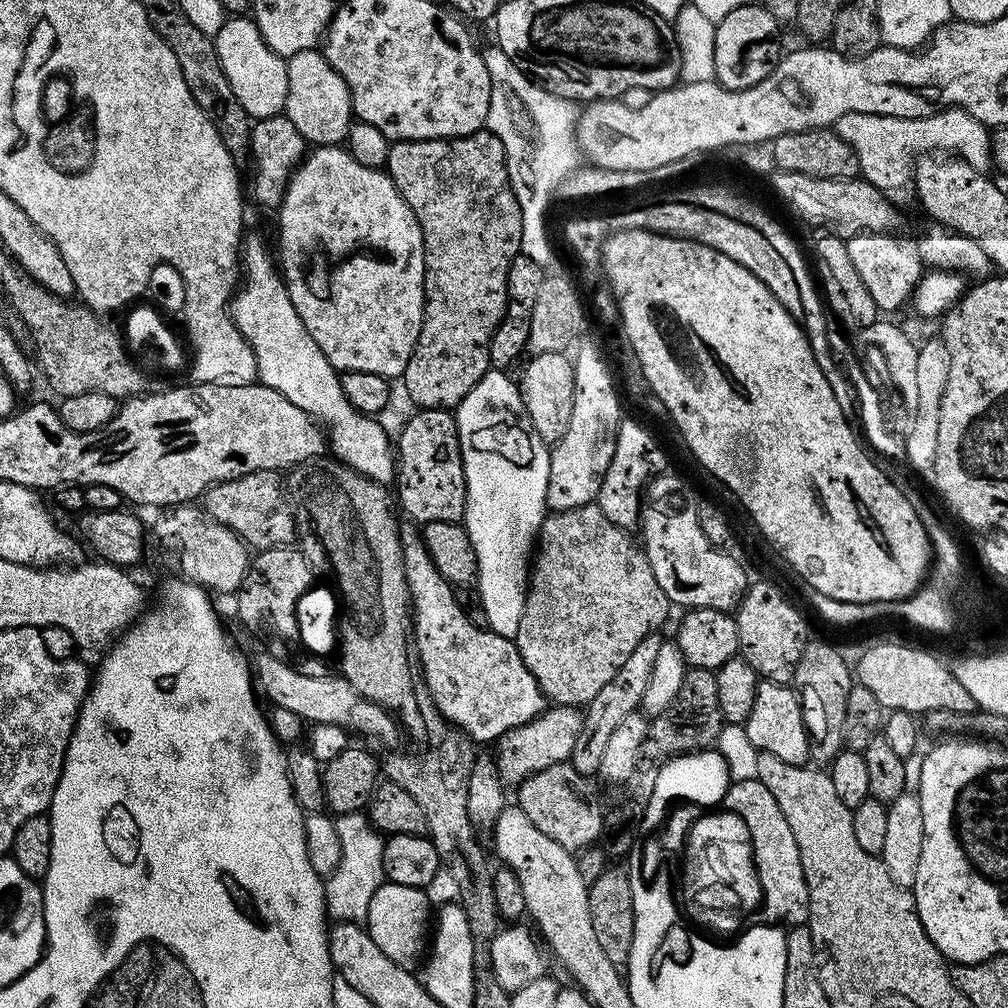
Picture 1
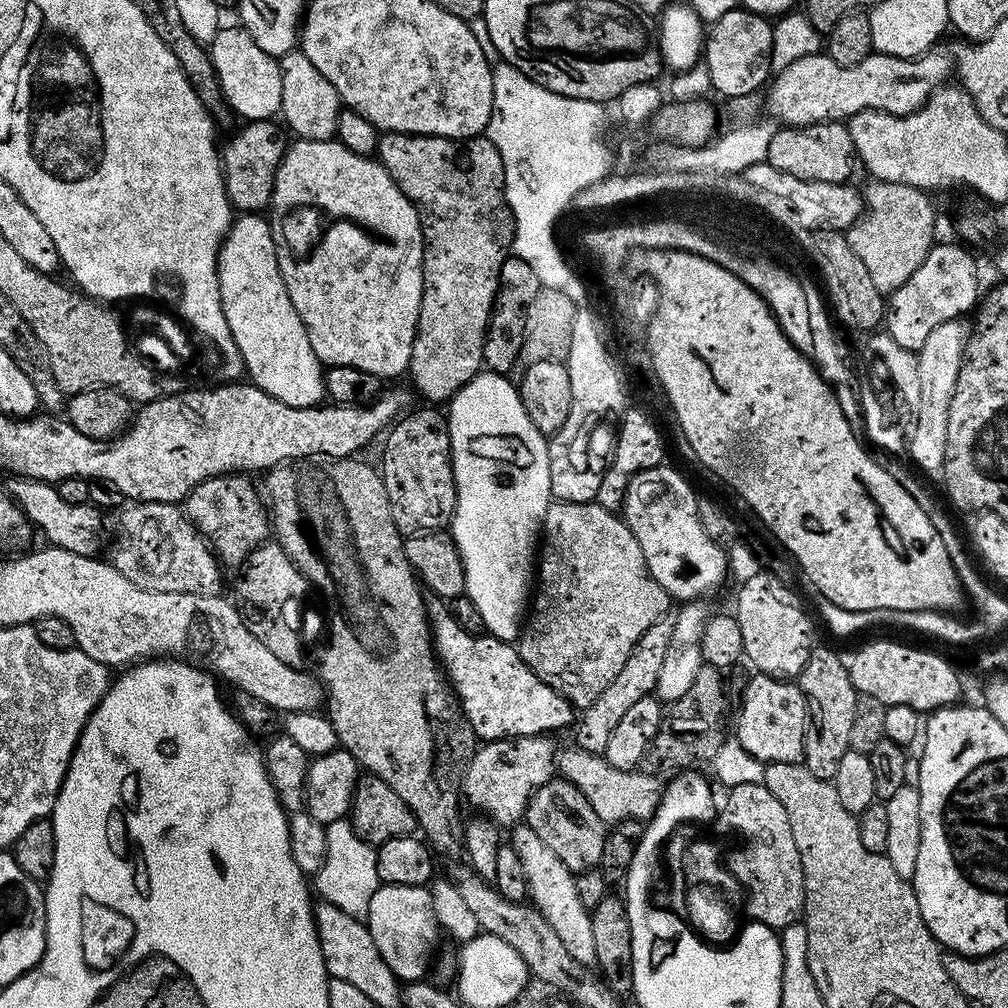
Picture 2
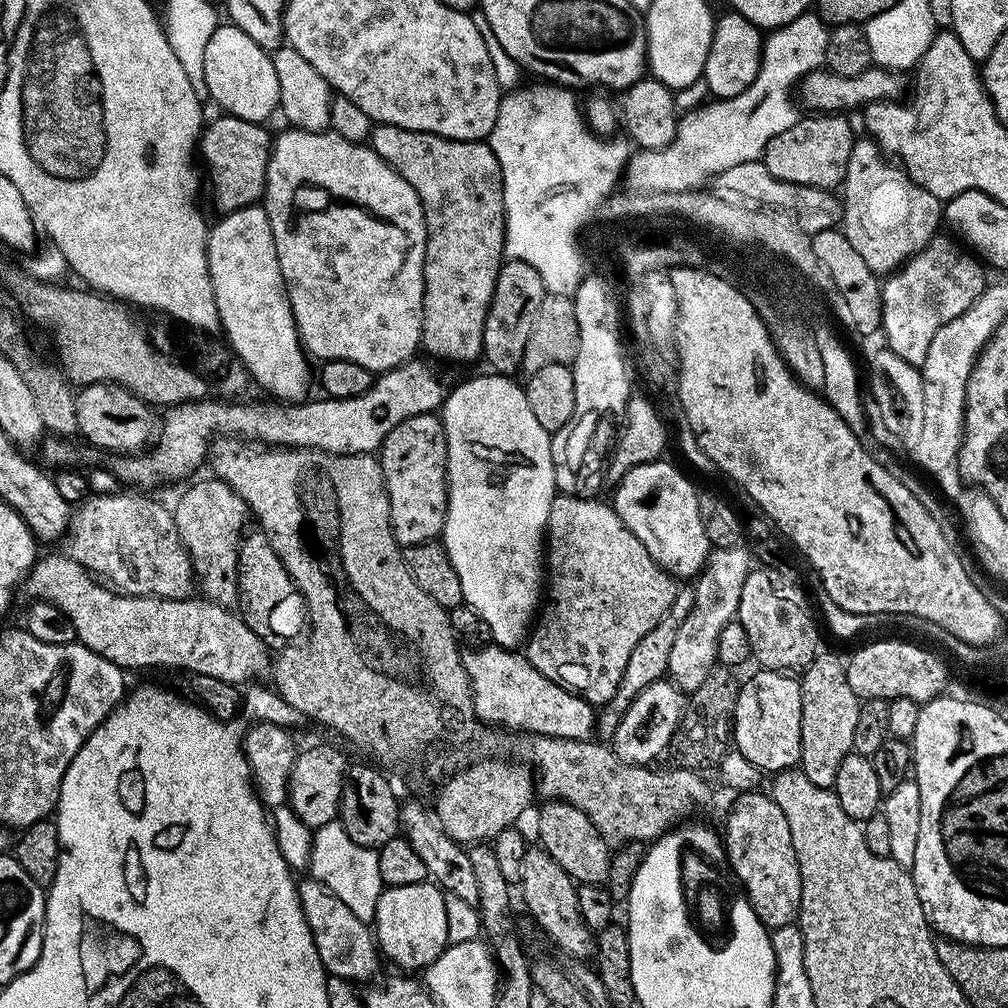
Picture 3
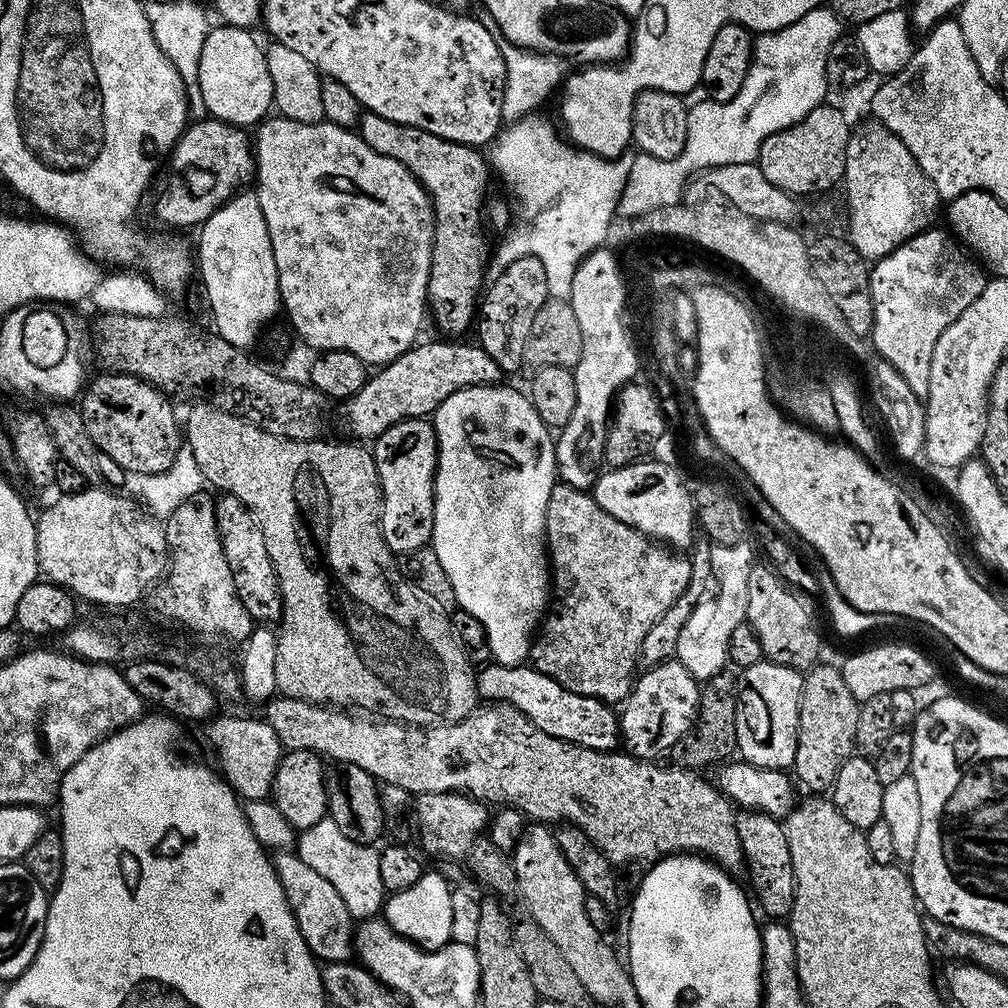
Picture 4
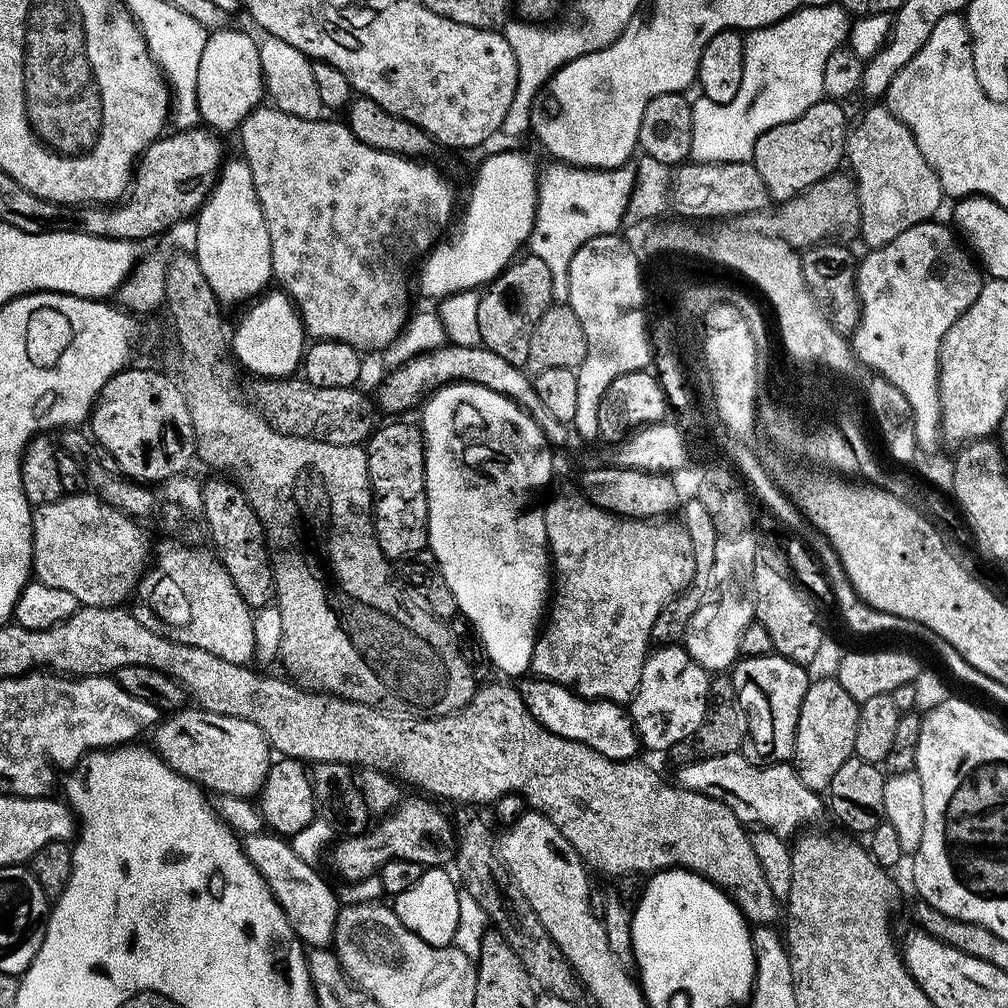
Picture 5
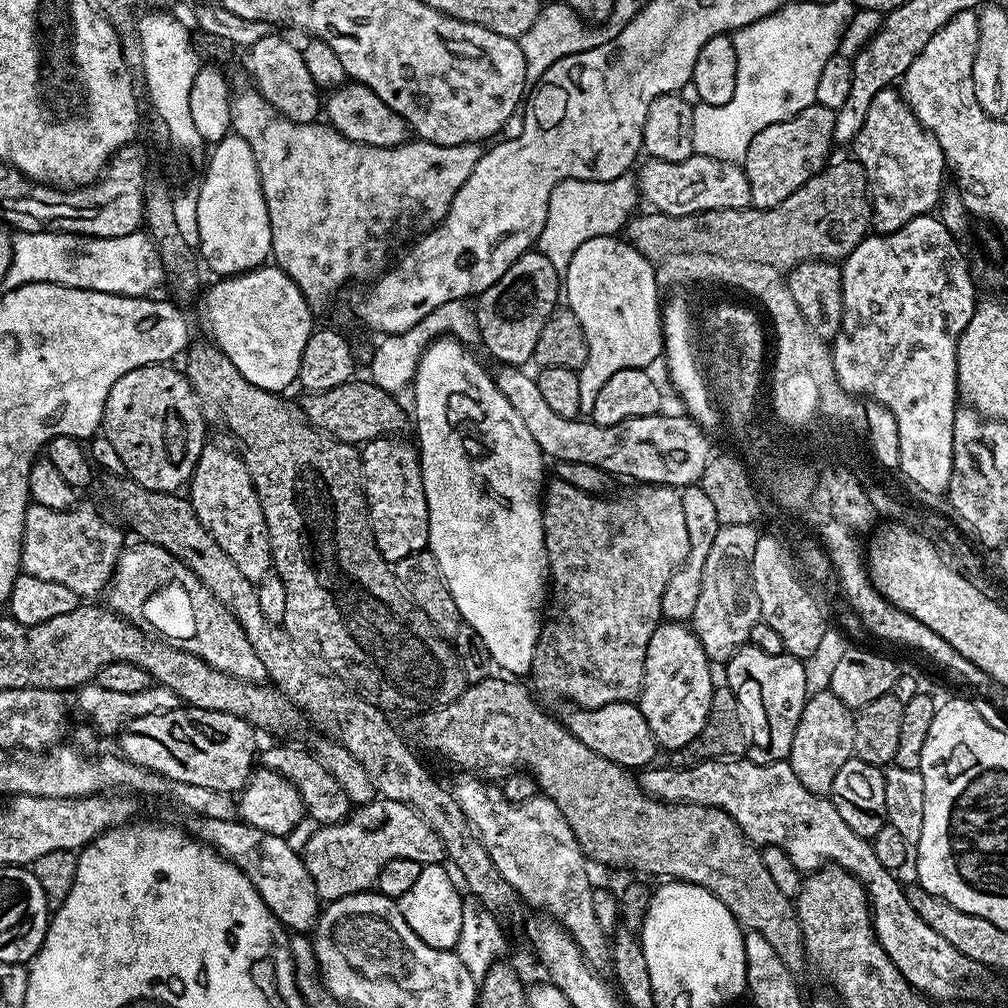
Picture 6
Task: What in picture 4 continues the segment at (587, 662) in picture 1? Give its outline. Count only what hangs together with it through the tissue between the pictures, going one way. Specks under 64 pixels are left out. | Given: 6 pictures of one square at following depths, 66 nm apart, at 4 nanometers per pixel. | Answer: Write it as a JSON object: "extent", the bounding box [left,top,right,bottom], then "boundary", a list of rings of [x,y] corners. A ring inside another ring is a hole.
{"extent":[531,482,692,705],"boundary":[[[559,482],[552,488],[550,502],[546,506],[544,530],[546,533],[546,551],[550,557],[550,588],[555,599],[551,601],[532,641],[531,667],[538,669],[539,672],[550,678],[554,678],[559,684],[566,686],[566,690],[574,690],[574,694],[593,696],[604,701],[605,704],[619,705],[628,699],[628,695],[632,693],[633,683],[637,679],[642,638],[646,638],[650,626],[654,626],[654,622],[658,622],[658,618],[662,618],[662,614],[666,614],[666,610],[670,610],[670,606],[674,606],[674,602],[678,602],[678,598],[684,593],[690,582],[692,577],[691,559],[659,542],[653,542],[649,537],[641,534],[637,528],[630,527],[626,522],[618,522],[618,518],[614,518],[614,514],[602,510],[602,506],[598,506],[596,499],[585,489],[572,488],[569,484]]]}

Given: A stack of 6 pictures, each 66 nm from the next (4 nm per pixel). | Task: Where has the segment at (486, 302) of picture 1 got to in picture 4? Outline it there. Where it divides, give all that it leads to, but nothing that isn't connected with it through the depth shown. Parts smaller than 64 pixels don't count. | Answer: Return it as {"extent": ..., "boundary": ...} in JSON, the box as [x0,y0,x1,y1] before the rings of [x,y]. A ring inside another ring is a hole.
{"extent":[358,111,490,334],"boundary":[[[365,111],[361,115],[358,125],[358,131],[366,142],[366,146],[370,146],[374,150],[378,150],[378,154],[386,154],[386,158],[394,158],[394,162],[402,162],[402,166],[406,166],[406,170],[410,170],[410,174],[414,174],[416,181],[420,183],[432,200],[432,209],[434,210],[434,218],[436,219],[436,229],[434,230],[434,246],[432,247],[432,269],[430,270],[430,282],[428,283],[428,298],[430,301],[430,312],[436,315],[436,324],[441,328],[441,333],[452,334],[448,332],[464,332],[468,327],[473,327],[474,321],[478,316],[478,301],[482,296],[482,289],[485,287],[485,269],[490,259],[490,246],[488,248],[488,236],[484,233],[484,220],[486,224],[486,204],[484,208],[484,199],[488,196],[488,168],[490,172],[490,164],[484,161],[484,156],[479,147],[471,144],[459,144],[458,142],[450,142],[446,138],[438,138],[438,134],[430,134],[430,130],[418,130],[418,126],[406,126],[402,122],[390,122],[390,118],[382,118],[382,114],[374,114]]]}

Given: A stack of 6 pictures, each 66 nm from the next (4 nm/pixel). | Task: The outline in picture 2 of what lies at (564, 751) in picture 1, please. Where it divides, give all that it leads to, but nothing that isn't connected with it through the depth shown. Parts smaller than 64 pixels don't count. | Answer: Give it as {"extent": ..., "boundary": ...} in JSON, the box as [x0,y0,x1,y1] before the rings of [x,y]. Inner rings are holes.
{"extent":[462,735,558,826],"boundary":[[[551,735],[543,736],[510,736],[507,740],[489,740],[481,743],[468,762],[464,770],[462,781],[462,796],[476,808],[481,808],[481,813],[492,820],[497,826],[516,826],[525,819],[530,798],[548,780],[553,779],[558,768],[558,747]]]}

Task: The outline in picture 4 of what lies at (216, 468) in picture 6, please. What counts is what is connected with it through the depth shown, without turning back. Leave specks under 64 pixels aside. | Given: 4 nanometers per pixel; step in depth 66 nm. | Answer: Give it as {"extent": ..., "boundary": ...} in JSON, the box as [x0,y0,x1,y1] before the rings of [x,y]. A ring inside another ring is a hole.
{"extent":[216,494,282,621],"boundary":[[[227,494],[216,500],[216,521],[220,530],[220,541],[226,554],[226,562],[230,562],[230,574],[234,574],[234,590],[236,599],[246,606],[253,621],[279,621],[282,616],[280,587],[274,566],[270,562],[270,554],[266,554],[266,541],[262,538],[262,530],[258,530],[258,522],[248,513],[248,508],[238,502],[238,498]]]}

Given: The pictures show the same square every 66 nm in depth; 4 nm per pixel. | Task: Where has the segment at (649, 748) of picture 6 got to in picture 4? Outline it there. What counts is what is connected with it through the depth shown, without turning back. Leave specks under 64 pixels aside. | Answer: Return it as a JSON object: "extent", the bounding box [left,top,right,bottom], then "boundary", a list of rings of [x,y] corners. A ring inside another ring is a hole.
{"extent":[476,662,621,752],"boundary":[[[488,662],[483,669],[479,669],[476,678],[476,691],[488,702],[503,702],[514,706],[538,730],[550,734],[554,738],[562,738],[566,742],[574,742],[578,746],[593,748],[599,752],[615,749],[621,743],[620,721],[613,705],[593,696],[574,694],[574,690],[566,690],[554,678],[542,674],[538,669],[515,664],[507,668],[502,664]]]}

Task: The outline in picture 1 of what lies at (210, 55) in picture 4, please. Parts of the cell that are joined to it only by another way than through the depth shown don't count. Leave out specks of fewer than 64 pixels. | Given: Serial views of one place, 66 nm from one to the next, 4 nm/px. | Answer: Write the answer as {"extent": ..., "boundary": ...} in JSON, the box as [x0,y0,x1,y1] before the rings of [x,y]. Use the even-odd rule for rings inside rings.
{"extent":[214,14,288,120],"boundary":[[[244,14],[225,19],[222,27],[216,31],[214,39],[218,50],[218,62],[222,62],[222,70],[226,70],[226,78],[230,81],[230,90],[234,90],[238,102],[242,102],[242,106],[249,116],[256,120],[265,120],[271,116],[281,115],[286,102],[286,86],[288,85],[286,70],[288,69],[288,62],[285,57],[274,54],[274,50],[270,50],[270,46],[266,46],[266,42],[262,38],[256,23]]]}

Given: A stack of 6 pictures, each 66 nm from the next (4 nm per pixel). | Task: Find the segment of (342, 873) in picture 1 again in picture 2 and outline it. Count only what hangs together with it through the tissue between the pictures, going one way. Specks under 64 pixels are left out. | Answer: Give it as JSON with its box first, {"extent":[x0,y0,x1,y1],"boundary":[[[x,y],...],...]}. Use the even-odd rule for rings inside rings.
{"extent":[314,818,381,920],"boundary":[[[346,818],[328,824],[325,832],[327,854],[322,870],[314,876],[315,891],[321,899],[338,906],[343,913],[364,920],[369,910],[370,899],[373,898],[381,884],[377,874],[376,848],[365,843],[353,830],[351,821]]]}

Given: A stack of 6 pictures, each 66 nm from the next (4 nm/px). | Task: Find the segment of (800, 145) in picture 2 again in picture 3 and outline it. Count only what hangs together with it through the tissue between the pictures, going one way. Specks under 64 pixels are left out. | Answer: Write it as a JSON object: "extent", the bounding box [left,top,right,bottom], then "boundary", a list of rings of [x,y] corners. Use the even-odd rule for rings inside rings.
{"extent":[762,114,854,190],"boundary":[[[808,114],[808,117],[798,118],[790,130],[782,130],[782,134],[774,134],[770,142],[766,142],[762,162],[774,178],[782,182],[790,182],[798,186],[814,186],[815,188],[826,188],[836,190],[843,185],[846,178],[846,170],[850,162],[850,150],[854,143],[852,136],[852,124],[844,114]]]}

